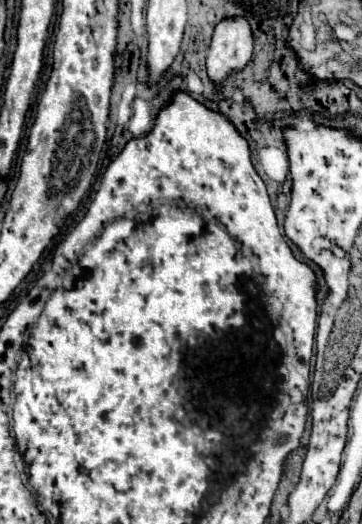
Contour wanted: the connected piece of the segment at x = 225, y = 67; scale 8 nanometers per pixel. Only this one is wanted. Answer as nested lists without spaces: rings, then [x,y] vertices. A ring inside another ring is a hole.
[[[222,19],[214,29],[206,61],[210,79],[220,83],[228,75],[240,71],[250,61],[252,47],[254,37],[246,19]]]

